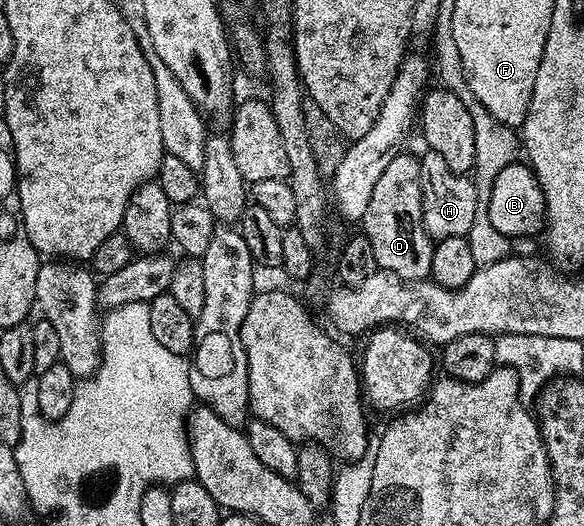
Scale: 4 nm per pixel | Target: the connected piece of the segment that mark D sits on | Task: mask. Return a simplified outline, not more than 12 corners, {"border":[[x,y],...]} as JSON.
{"border":[[401,151],[361,220],[379,269],[430,278],[421,167]]}

